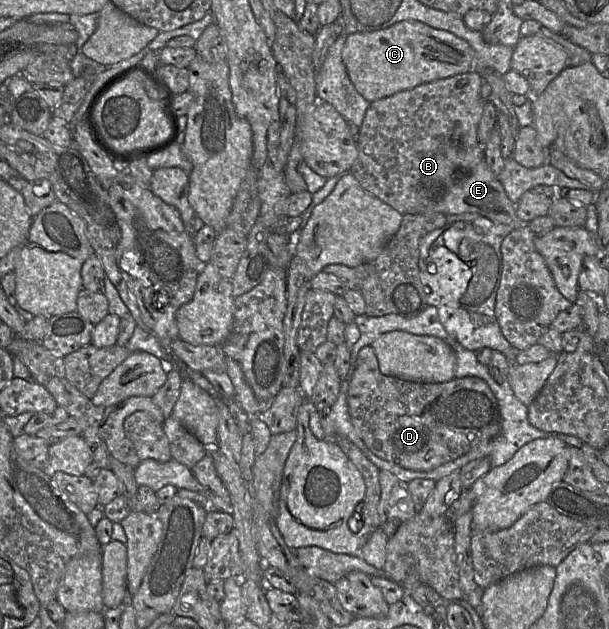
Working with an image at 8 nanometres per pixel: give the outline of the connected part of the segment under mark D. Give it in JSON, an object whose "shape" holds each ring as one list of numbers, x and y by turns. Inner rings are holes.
{"shape":[[365,346,358,352,355,370,349,382,347,404,352,424,367,448,379,458,396,464,404,469,413,471,431,471,445,463,456,460,470,452,478,444,489,443,494,440,499,436,502,429,502,416,498,401,484,380,478,377,469,376,463,378,453,378,452,380,443,383,424,383,406,381,396,377,386,376,380,372,377,358,371,346]]}

